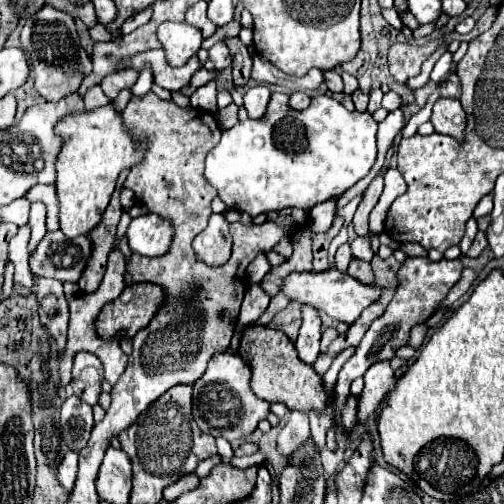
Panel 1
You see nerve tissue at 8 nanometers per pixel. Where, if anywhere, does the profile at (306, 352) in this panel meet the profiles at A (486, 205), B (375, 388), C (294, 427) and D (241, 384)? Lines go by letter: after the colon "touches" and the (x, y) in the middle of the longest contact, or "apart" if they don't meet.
A: apart
B: apart
C: apart
D: apart

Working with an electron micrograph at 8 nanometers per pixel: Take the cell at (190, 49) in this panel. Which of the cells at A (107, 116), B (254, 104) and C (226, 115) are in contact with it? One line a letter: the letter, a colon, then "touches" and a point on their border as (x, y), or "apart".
A: apart
B: apart
C: apart

